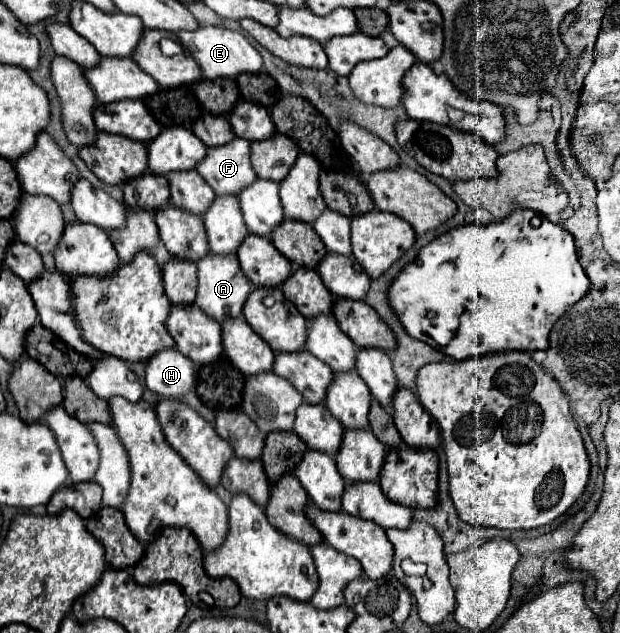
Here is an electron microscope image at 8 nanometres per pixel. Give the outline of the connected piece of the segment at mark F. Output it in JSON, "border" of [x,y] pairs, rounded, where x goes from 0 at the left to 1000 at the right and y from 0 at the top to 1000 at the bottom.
{"border":[[[387,218],[335,234],[335,246],[323,253],[316,269],[352,310],[384,306],[390,297],[403,294],[406,284],[413,284],[413,272],[403,259],[403,224]]]}

